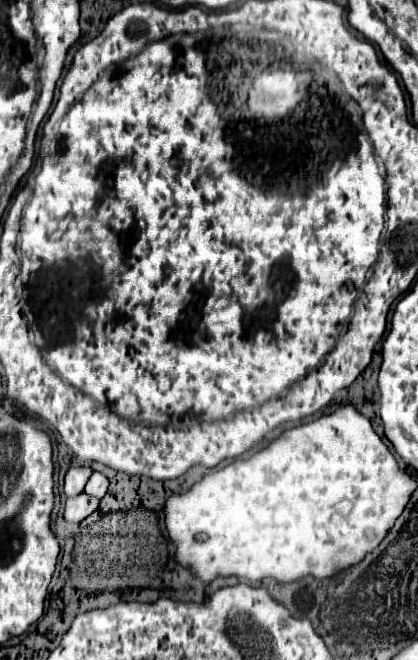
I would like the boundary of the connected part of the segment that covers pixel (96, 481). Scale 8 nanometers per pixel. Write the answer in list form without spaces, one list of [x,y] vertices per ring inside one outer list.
[[[94,472],[94,474],[90,476],[86,488],[84,488],[84,494],[94,496],[94,498],[100,500],[100,498],[106,494],[106,488],[108,488],[108,480],[106,480],[106,476],[104,476],[102,472]]]

